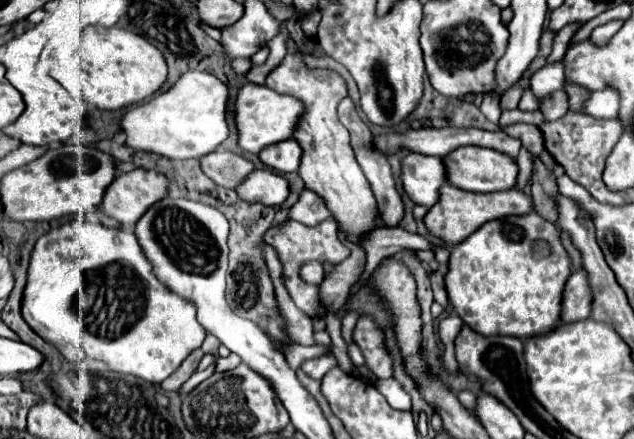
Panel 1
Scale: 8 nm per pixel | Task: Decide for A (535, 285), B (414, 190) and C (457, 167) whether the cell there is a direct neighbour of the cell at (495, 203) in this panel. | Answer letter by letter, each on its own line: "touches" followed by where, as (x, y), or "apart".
A: touches (490, 221)
B: touches (438, 195)
C: touches (476, 191)

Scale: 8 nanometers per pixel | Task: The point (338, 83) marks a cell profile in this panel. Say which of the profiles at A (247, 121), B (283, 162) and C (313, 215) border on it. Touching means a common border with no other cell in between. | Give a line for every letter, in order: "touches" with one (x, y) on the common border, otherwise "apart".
A: touches (293, 97)
B: touches (301, 149)
C: touches (321, 199)

